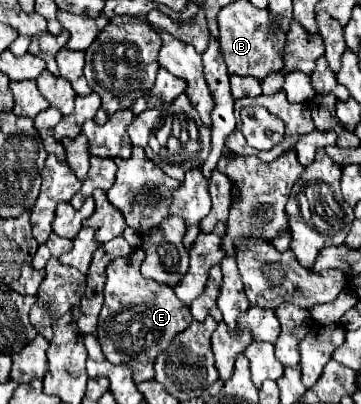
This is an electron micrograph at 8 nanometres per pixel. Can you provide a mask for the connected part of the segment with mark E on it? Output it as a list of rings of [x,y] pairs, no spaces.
[[[137,248],[133,254],[115,258],[107,264],[105,302],[99,312],[97,340],[111,364],[123,364],[133,370],[133,382],[153,380],[153,360],[171,344],[171,340],[191,324],[191,312],[185,308],[169,286],[141,276],[139,266],[145,252]]]

